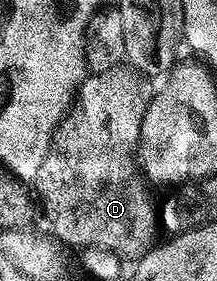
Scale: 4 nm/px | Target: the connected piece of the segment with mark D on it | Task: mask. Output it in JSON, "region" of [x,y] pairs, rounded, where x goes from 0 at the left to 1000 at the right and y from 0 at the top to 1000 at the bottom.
{"region":[[[599,235],[419,256],[350,327],[290,431],[235,480],[235,516],[207,548],[207,577],[189,577],[189,605],[171,605],[152,669],[166,669],[157,680],[189,730],[189,769],[198,754],[235,808],[221,811],[230,836],[313,886],[378,890],[410,875],[465,875],[465,890],[521,890],[521,904],[553,918],[636,918],[714,879],[714,822],[742,811],[742,769],[714,758],[714,712],[691,683],[700,673],[631,566],[650,434],[705,338],[696,299],[682,274]]]}

